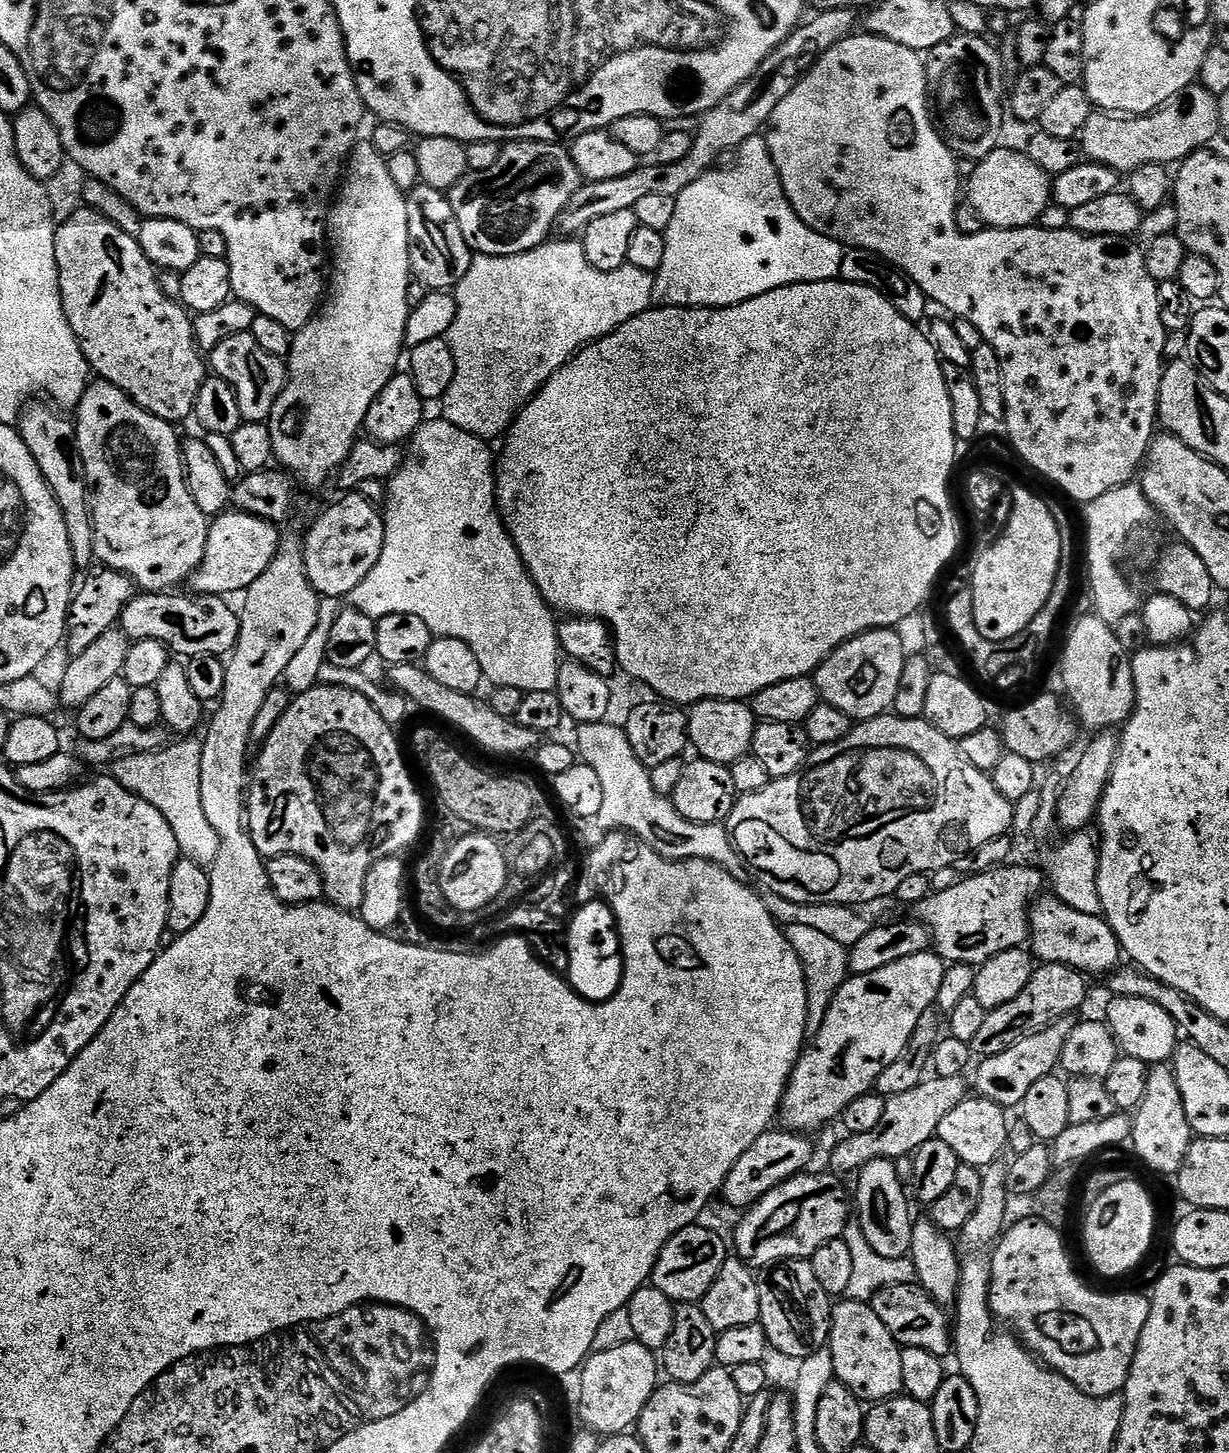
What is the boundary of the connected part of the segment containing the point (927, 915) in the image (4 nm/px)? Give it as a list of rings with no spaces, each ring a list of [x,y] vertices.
[[[1012,864],[1009,868],[992,868],[989,872],[968,876],[941,892],[933,891],[926,899],[914,905],[914,916],[921,924],[927,924],[934,951],[941,960],[948,964],[979,966],[1006,950],[1014,950],[1029,943],[1028,913],[1045,888],[1046,876],[1041,869],[1039,872],[1038,869],[1027,868],[1024,864]]]

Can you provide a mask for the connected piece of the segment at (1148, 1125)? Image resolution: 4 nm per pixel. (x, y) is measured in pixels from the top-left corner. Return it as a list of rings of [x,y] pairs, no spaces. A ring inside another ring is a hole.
[[[1167,1063],[1154,1064],[1149,1067],[1148,1081],[1146,1082],[1146,1098],[1142,1098],[1139,1108],[1135,1109],[1131,1117],[1132,1134],[1130,1137],[1130,1148],[1136,1151],[1136,1156],[1152,1172],[1157,1172],[1160,1176],[1175,1177],[1180,1171],[1182,1162],[1186,1158],[1186,1150],[1190,1150],[1194,1133],[1190,1122],[1184,1113],[1182,1106],[1182,1094],[1178,1094],[1176,1076]]]

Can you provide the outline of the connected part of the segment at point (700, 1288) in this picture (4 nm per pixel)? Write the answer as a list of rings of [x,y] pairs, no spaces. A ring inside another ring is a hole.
[[[694,1223],[669,1238],[652,1271],[651,1287],[662,1290],[662,1294],[677,1305],[703,1301],[710,1286],[714,1286],[714,1278],[718,1278],[718,1270],[722,1270],[730,1258],[729,1245],[728,1248],[724,1245],[723,1238],[708,1228],[700,1227],[699,1223]]]

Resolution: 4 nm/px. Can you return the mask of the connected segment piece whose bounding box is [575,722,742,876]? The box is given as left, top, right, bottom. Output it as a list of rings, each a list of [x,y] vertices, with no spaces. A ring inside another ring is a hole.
[[[603,722],[600,724],[581,724],[575,730],[578,756],[581,761],[598,773],[602,781],[604,809],[599,819],[609,820],[616,830],[631,832],[640,840],[645,840],[662,858],[667,860],[709,860],[726,869],[731,876],[740,876],[742,861],[736,852],[732,839],[728,837],[728,829],[723,823],[695,824],[682,814],[678,814],[671,799],[658,794],[654,784],[650,782],[650,771],[634,754],[634,746],[630,746],[628,736],[623,727]]]

